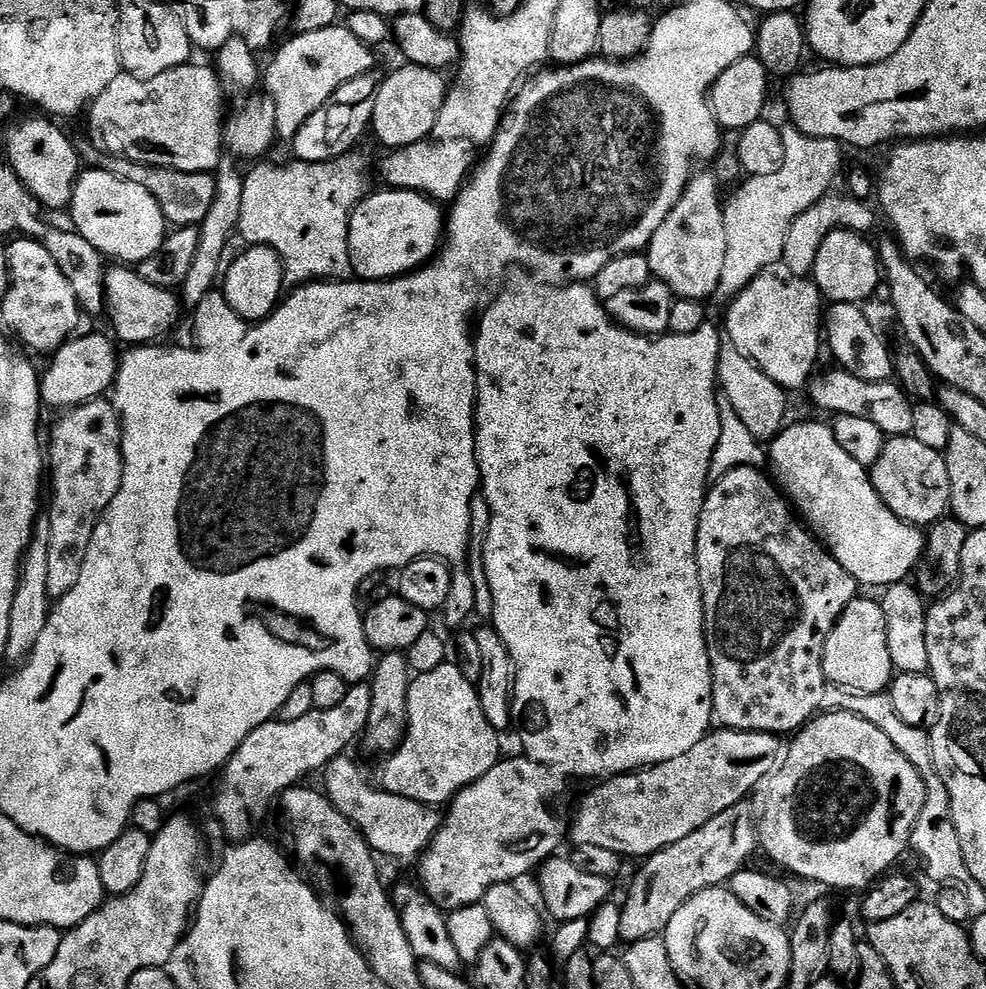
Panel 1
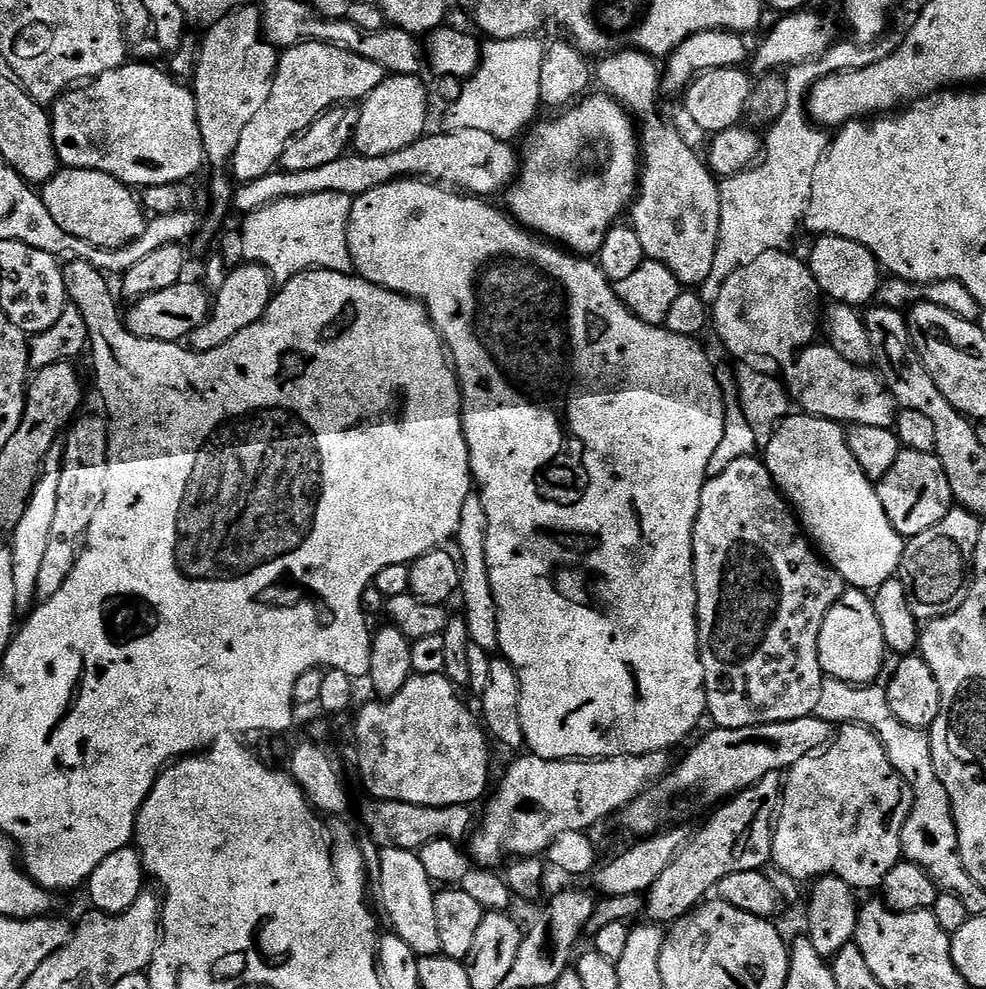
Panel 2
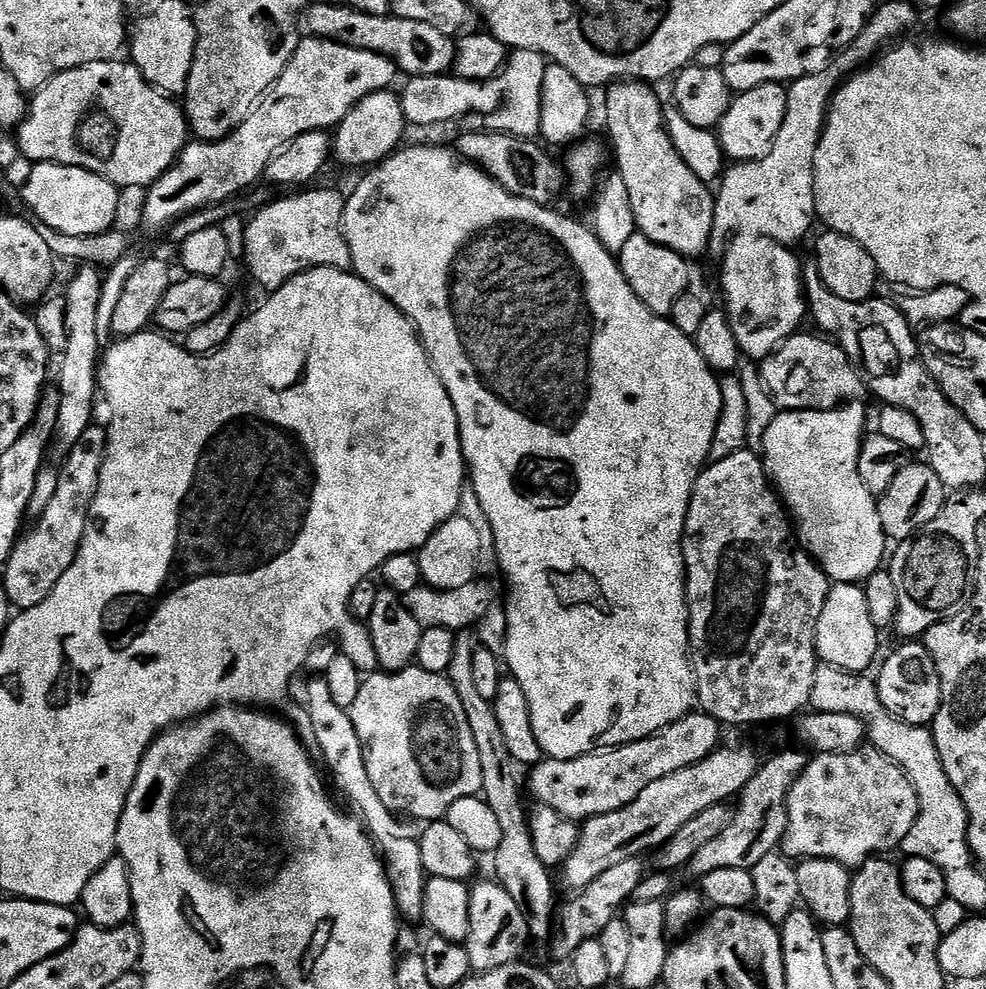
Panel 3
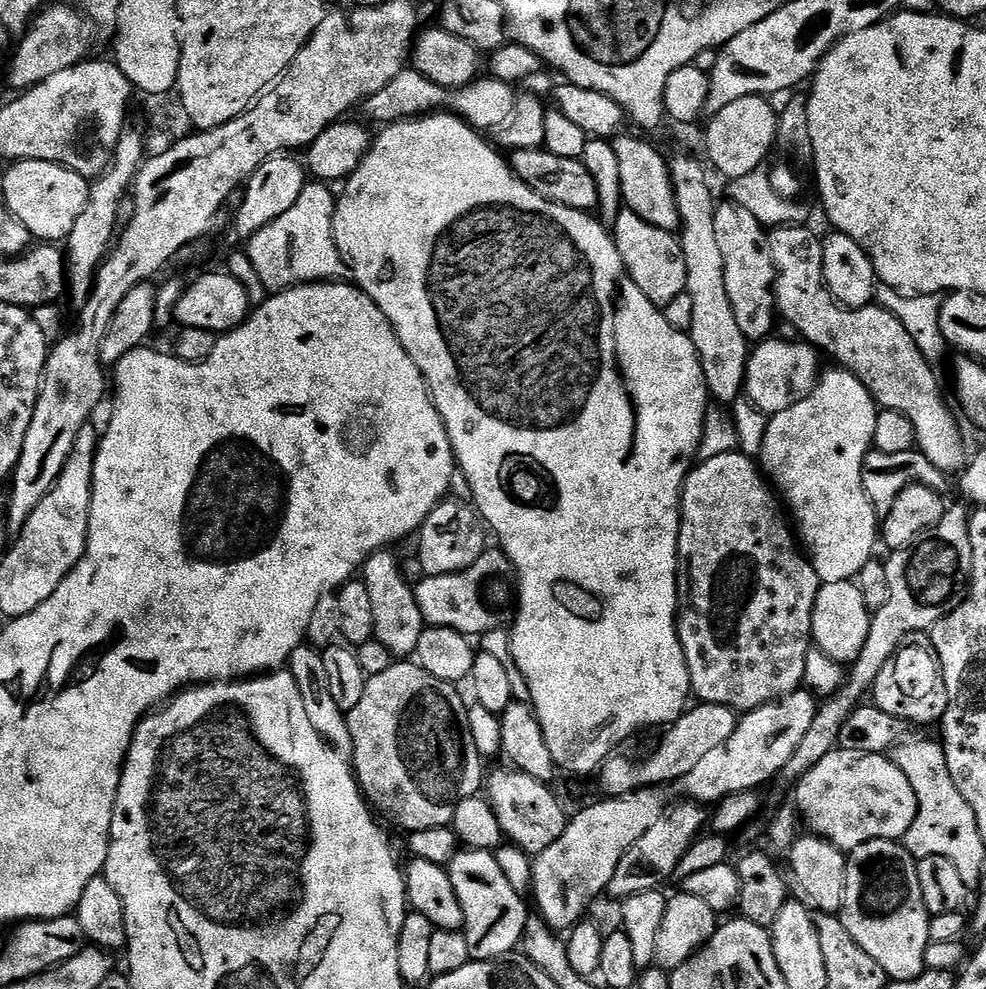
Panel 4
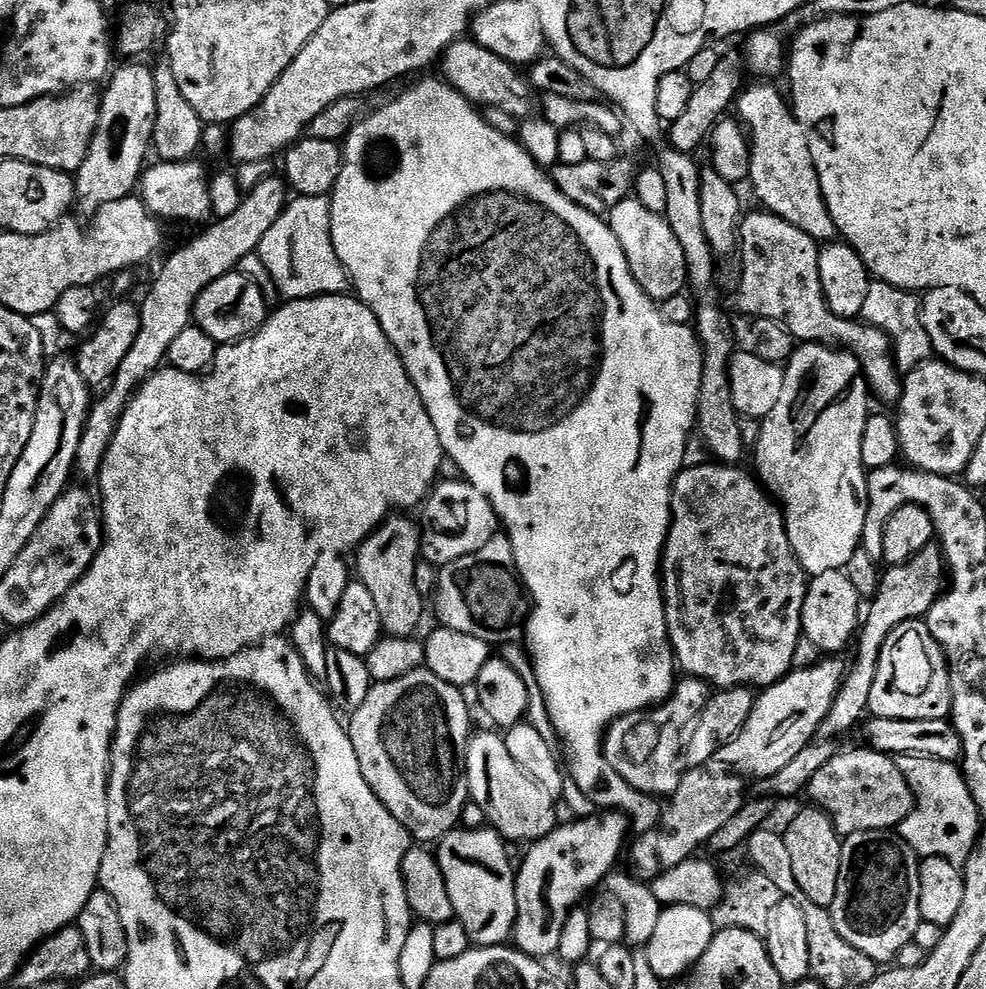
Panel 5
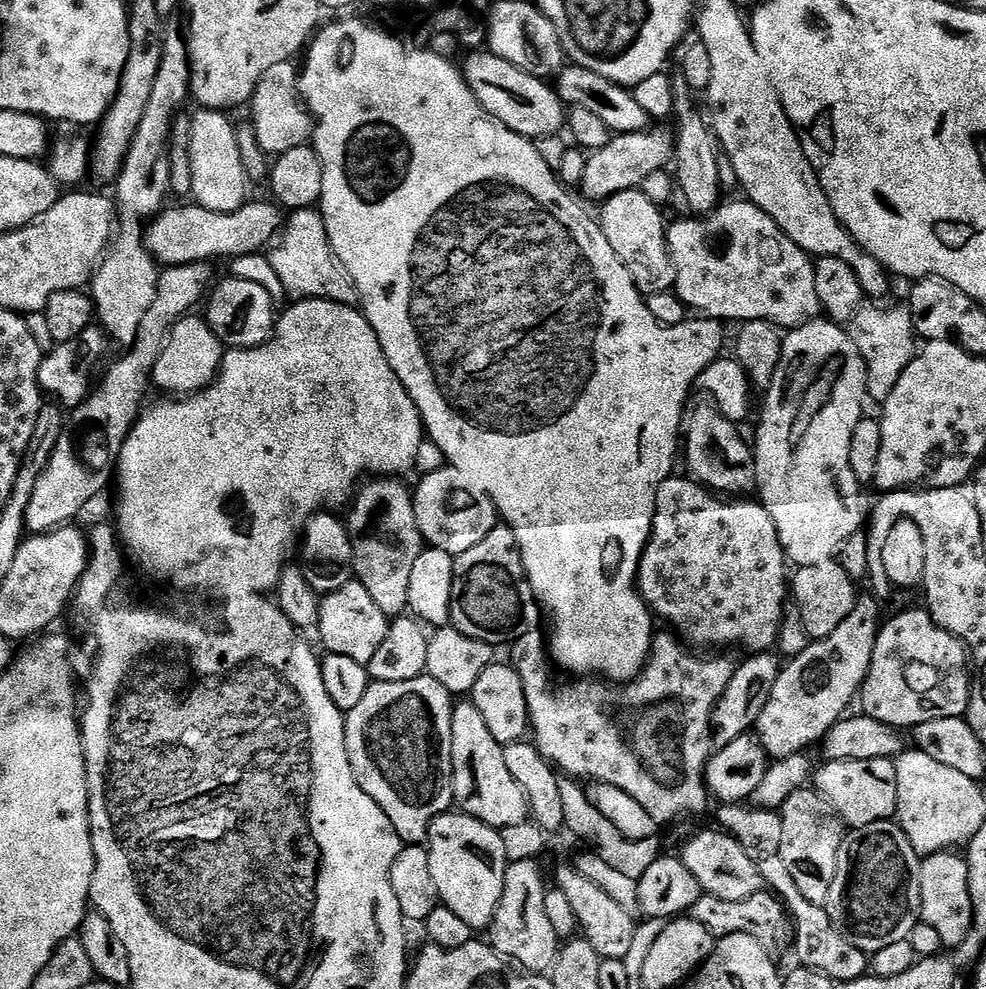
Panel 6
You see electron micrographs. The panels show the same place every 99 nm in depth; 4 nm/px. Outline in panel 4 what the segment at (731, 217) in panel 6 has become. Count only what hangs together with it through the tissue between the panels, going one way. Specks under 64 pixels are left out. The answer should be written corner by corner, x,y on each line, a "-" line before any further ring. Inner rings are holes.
776,226
767,233
766,247
772,266
776,271
774,291
776,311
787,323
799,332
807,343
819,350
825,357
833,356
839,367
850,371
870,390
881,409
889,408
906,414
916,431
918,450
938,466
945,474
956,474
970,459
970,448
964,445
964,436
940,393
940,384
932,373
933,365
914,346
914,338
906,334
906,326
893,312
879,306
866,308
845,308
836,303
824,281
824,242
808,229
808,226

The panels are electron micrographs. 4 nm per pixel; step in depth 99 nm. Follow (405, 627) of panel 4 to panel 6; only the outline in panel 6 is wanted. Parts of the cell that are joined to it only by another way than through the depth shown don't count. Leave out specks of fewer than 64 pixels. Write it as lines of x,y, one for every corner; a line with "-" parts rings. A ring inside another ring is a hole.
372,478
361,483
350,504
352,513
346,517
353,546
351,568
355,579
366,586
378,610
389,618
399,618
409,611
410,574
414,562
426,549
424,535
418,530
418,518
414,514
414,492
404,483
400,478

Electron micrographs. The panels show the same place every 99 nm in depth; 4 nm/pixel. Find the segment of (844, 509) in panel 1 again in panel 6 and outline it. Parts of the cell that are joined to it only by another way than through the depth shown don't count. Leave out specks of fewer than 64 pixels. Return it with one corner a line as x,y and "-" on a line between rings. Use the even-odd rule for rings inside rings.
817,318
791,329
783,337
781,361
772,385
766,391
764,413
758,419
754,455
759,503
774,518
789,561
805,568
839,557
840,548
866,524
866,508
860,497
862,485
850,468
850,437
854,426
865,415
863,404
868,394
868,371
858,346
841,325

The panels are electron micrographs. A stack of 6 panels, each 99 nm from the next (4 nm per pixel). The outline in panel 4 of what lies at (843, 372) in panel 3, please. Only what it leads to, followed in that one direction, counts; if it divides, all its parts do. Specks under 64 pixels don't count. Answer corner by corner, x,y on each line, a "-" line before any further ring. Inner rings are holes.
765,338
749,351
743,395
763,412
775,414
786,410
794,401
801,400
815,390
816,382
822,375
820,360
821,353
807,342

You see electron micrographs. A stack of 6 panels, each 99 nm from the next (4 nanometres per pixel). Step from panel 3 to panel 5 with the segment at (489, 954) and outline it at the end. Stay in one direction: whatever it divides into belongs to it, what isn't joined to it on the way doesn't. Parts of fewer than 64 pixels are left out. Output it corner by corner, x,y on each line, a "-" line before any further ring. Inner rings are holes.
491,826
470,829
457,827
439,841
438,859
446,878
446,890
450,890
450,902
456,911
455,919
466,926
470,942
477,948
499,948
513,939
516,930
516,872
514,860
508,857
509,845
503,836

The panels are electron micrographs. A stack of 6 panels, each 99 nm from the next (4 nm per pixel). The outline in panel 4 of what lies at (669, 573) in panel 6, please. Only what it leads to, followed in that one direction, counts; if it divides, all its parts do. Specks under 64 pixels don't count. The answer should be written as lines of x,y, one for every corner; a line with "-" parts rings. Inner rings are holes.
727,452
718,454
718,458
700,460
689,471
684,480
684,491
680,493
680,547
679,559
688,560
688,564
681,563
676,573
676,591
678,593
678,631
680,645
686,658
686,666
690,674
692,692
697,701
706,704
726,706
737,714
752,712
764,704
773,704
775,700
783,700
785,696
801,691
806,674
806,654
813,647
812,619
814,606
820,593
820,579
814,570
811,560
802,551
789,521
784,521
781,501
777,493
770,487
769,481
762,475
757,461
753,457
745,456
743,452

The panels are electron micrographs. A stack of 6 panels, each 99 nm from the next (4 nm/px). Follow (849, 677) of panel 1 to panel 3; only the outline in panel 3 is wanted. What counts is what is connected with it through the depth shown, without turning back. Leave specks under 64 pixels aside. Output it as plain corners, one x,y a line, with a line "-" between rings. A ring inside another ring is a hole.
833,583
828,589
826,606
822,606
822,618
818,618
816,627
817,657
823,663
838,666
847,672
867,673
868,667
877,663
880,636
874,622
870,622
870,610
866,610
863,587
860,584

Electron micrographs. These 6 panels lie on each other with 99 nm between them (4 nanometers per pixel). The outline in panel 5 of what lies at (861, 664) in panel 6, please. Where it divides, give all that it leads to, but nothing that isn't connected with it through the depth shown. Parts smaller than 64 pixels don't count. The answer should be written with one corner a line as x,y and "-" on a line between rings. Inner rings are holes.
820,658
811,668
796,668
783,676
777,684
763,689
756,696
756,705
752,707
750,718
746,718
746,726
736,735
725,748
720,749
718,760
725,769
739,774
741,777
763,778
770,774
778,774
782,766
788,765
807,744
817,739
826,714
830,714
830,706
836,697
836,691
844,680
846,664
840,658

